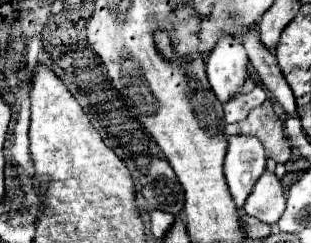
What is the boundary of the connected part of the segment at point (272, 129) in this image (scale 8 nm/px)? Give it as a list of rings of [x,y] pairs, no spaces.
[[[269,101],[257,109],[251,109],[243,121],[227,125],[225,131],[227,135],[235,135],[235,133],[255,135],[263,143],[267,157],[277,163],[287,163],[291,159],[291,145],[285,139],[283,125],[279,117],[273,113]]]

